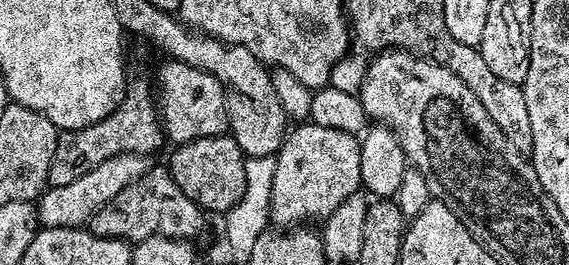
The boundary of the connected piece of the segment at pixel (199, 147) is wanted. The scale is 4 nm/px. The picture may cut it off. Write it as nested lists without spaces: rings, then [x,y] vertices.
[[[229,133],[184,142],[175,145],[173,149],[174,155],[168,161],[172,180],[176,180],[180,192],[184,192],[184,196],[188,196],[188,200],[195,202],[202,211],[211,215],[225,215],[226,211],[238,203],[240,196],[244,196],[247,157]]]

